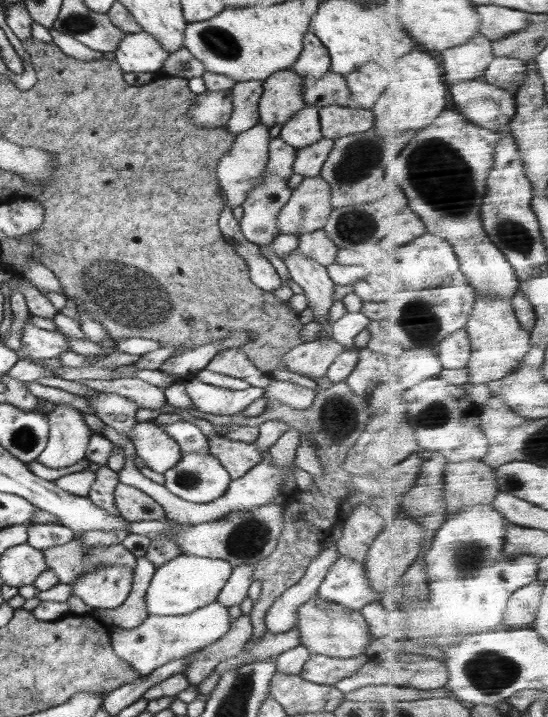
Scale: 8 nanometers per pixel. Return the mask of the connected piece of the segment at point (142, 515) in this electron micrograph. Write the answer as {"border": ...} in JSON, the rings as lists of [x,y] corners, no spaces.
{"border":[[[118,483],[114,491],[115,507],[127,521],[163,520],[165,510],[148,493],[139,488]]]}

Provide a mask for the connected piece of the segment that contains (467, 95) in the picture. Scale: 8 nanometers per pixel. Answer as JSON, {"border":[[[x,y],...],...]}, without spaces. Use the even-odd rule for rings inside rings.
{"border":[[[485,78],[467,80],[454,86],[452,89],[454,105],[472,123],[482,125],[484,128],[500,131],[503,127],[508,127],[516,119],[519,109],[517,95],[499,85],[490,84]]]}

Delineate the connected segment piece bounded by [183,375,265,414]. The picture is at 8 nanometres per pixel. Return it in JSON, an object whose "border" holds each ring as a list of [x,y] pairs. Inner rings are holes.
{"border":[[[192,375],[184,382],[185,391],[193,406],[213,414],[238,414],[254,400],[264,396],[265,390],[250,386],[248,389],[231,390],[202,383]]]}

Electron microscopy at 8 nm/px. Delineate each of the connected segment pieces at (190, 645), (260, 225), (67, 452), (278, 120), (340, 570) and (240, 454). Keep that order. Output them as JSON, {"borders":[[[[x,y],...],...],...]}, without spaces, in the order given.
{"borders":[[[[216,601],[184,616],[150,615],[138,628],[126,629],[111,625],[108,630],[113,652],[121,660],[128,662],[140,676],[148,676],[156,668],[172,660],[188,657],[190,653],[196,653],[220,640],[231,626],[228,610]]],[[[272,138],[269,144],[269,159],[266,163],[266,169],[264,169],[264,177],[260,179],[260,183],[256,187],[252,187],[252,190],[248,192],[246,200],[241,204],[243,217],[239,222],[242,236],[256,244],[259,247],[262,257],[266,257],[272,266],[276,269],[276,272],[280,275],[282,281],[280,288],[274,290],[273,293],[276,298],[279,298],[282,302],[287,303],[295,294],[292,289],[286,283],[286,280],[290,280],[290,275],[287,266],[283,263],[280,257],[274,256],[270,245],[272,241],[278,235],[279,232],[279,214],[281,208],[288,202],[291,197],[292,191],[288,187],[288,181],[294,173],[294,162],[296,156],[296,150],[292,146],[288,146],[284,140],[278,138]]],[[[62,403],[48,414],[49,437],[45,449],[37,458],[50,468],[66,468],[85,458],[92,430],[77,408]]],[[[291,68],[276,71],[263,80],[263,93],[258,104],[259,122],[269,129],[288,122],[302,111],[303,77]]],[[[344,555],[335,558],[316,596],[354,611],[376,601],[376,592],[370,590],[364,564]]],[[[186,412],[180,416],[184,421],[198,425],[198,428],[205,433],[208,438],[209,453],[222,463],[229,472],[231,480],[244,476],[250,468],[262,460],[264,452],[260,452],[255,443],[248,444],[217,435],[214,430],[215,425],[206,419],[194,417]]]]}

